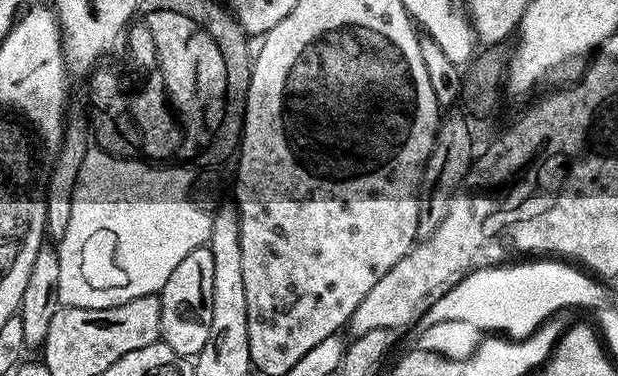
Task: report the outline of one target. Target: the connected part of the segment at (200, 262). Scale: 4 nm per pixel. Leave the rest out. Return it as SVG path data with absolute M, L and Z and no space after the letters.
M208 245L195 248L195 252L187 252L183 260L163 284L161 293L161 337L160 341L171 348L171 352L179 352L179 356L190 360L196 359L199 352L203 352L203 344L207 344L207 335L211 333L211 252Z

